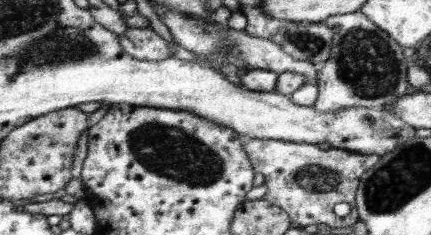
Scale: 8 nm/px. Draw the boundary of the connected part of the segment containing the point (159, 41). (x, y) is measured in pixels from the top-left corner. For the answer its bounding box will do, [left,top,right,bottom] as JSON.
[119,26,171,61]

